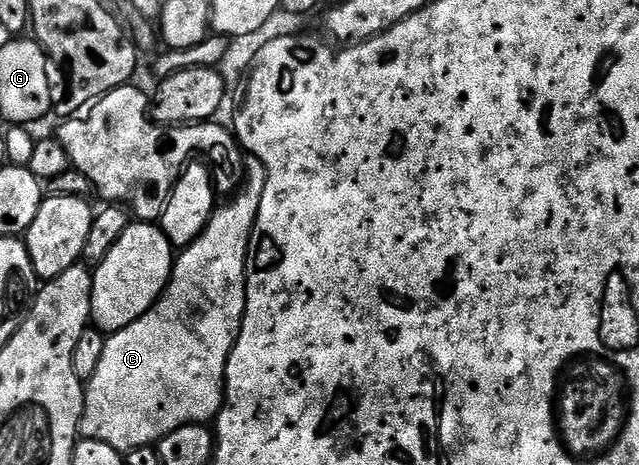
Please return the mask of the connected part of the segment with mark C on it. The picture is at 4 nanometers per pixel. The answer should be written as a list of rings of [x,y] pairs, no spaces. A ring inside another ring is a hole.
[[[246,156],[243,161],[243,180],[240,182],[239,188],[226,200],[230,200],[226,205],[221,203],[214,208],[211,219],[199,235],[199,239],[195,239],[185,249],[176,254],[173,263],[173,274],[169,276],[169,283],[165,287],[165,292],[157,298],[155,304],[142,317],[135,319],[135,323],[123,327],[118,333],[112,334],[106,340],[103,347],[103,359],[99,359],[99,367],[95,367],[95,375],[89,377],[83,389],[80,432],[88,440],[102,441],[108,445],[128,447],[129,449],[137,449],[141,445],[156,446],[161,438],[171,435],[171,431],[175,431],[184,425],[204,425],[212,422],[217,414],[221,412],[221,405],[225,402],[227,363],[237,342],[237,337],[241,334],[241,320],[245,314],[245,264],[249,254],[249,240],[253,234],[253,225],[257,222],[257,216],[259,215],[259,203],[263,203],[264,186],[265,168],[263,163],[259,163],[259,159]]]

